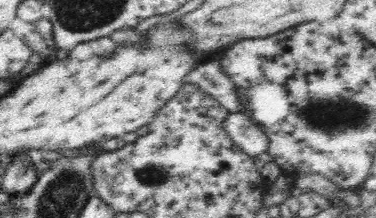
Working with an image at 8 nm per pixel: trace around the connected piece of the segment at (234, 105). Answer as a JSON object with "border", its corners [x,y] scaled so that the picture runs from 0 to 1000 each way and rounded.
{"border":[[[561,261],[537,280],[492,362],[505,394],[532,408],[585,468],[606,509],[644,514],[646,468],[636,459],[636,422],[625,381],[598,335],[585,261]]]}

